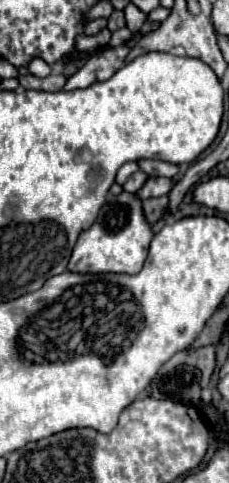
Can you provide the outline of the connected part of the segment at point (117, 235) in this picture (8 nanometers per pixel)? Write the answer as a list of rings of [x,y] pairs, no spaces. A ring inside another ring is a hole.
[[[123,191],[115,197],[109,197],[109,201],[101,207],[95,223],[79,235],[67,269],[71,273],[127,273],[127,275],[135,275],[141,271],[141,267],[145,263],[151,239],[153,239],[151,225],[143,217],[141,201],[133,193]]]

